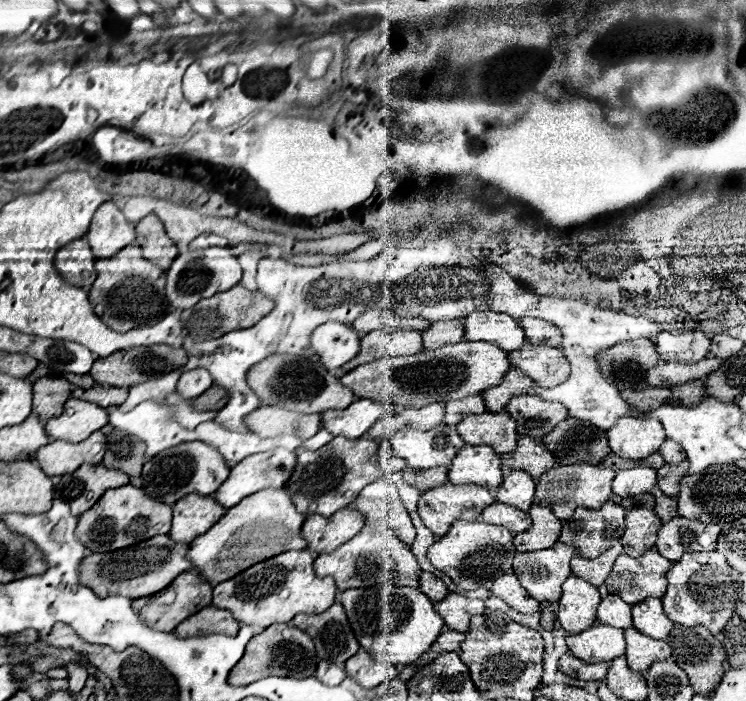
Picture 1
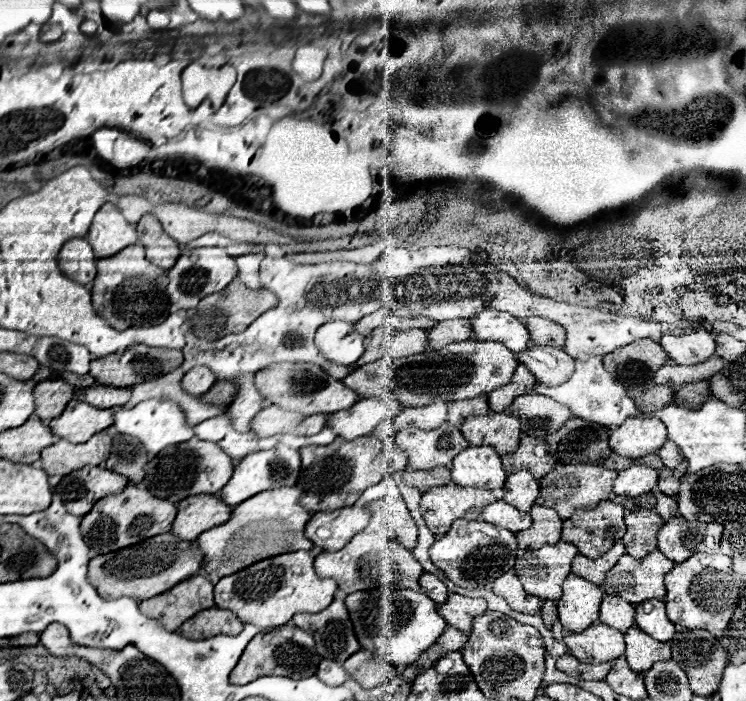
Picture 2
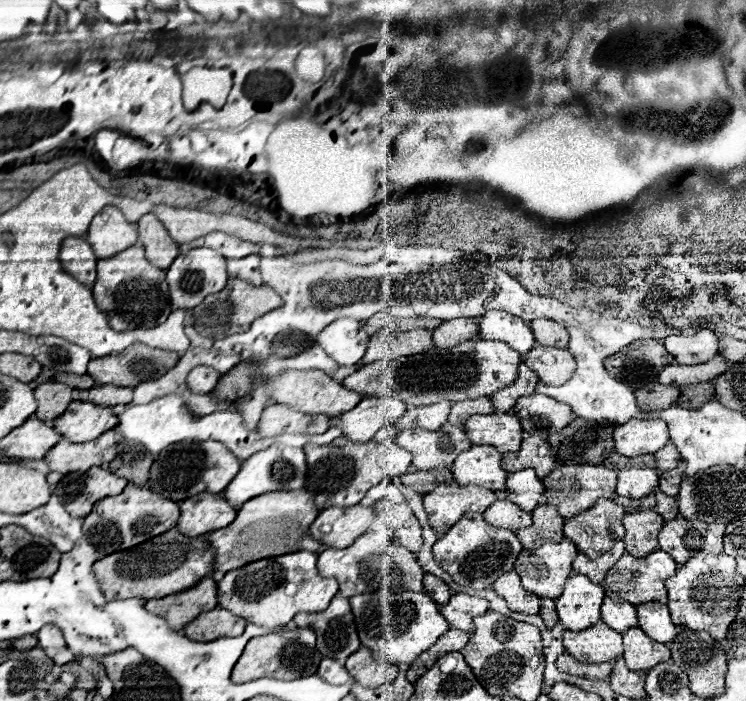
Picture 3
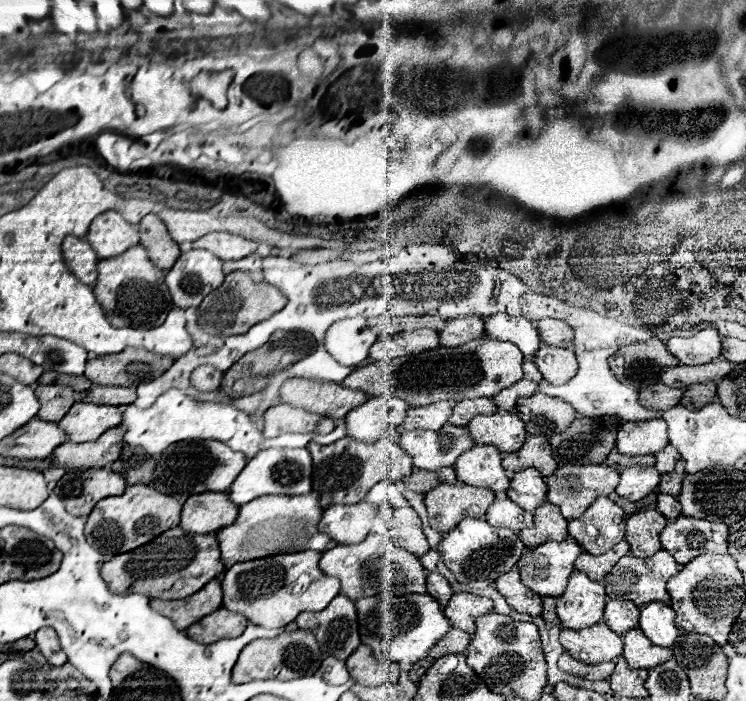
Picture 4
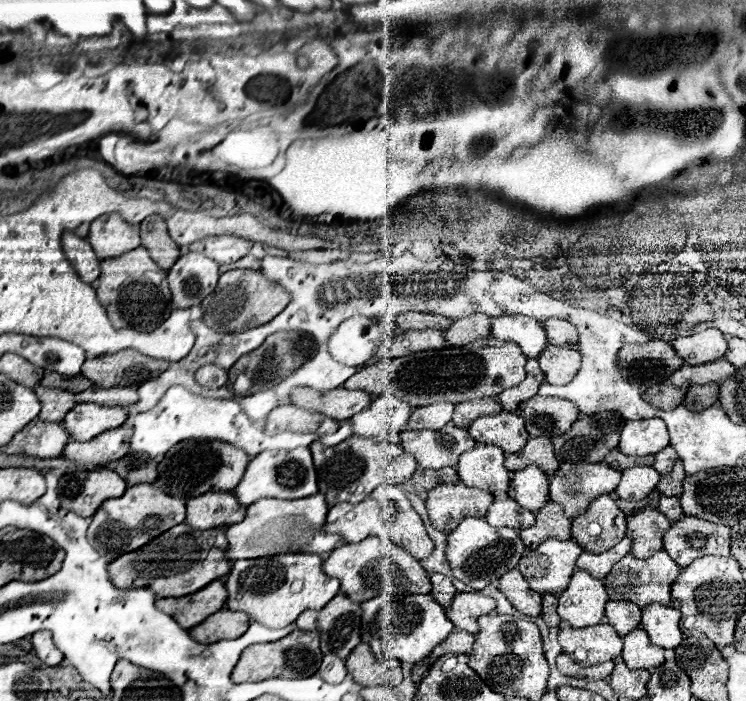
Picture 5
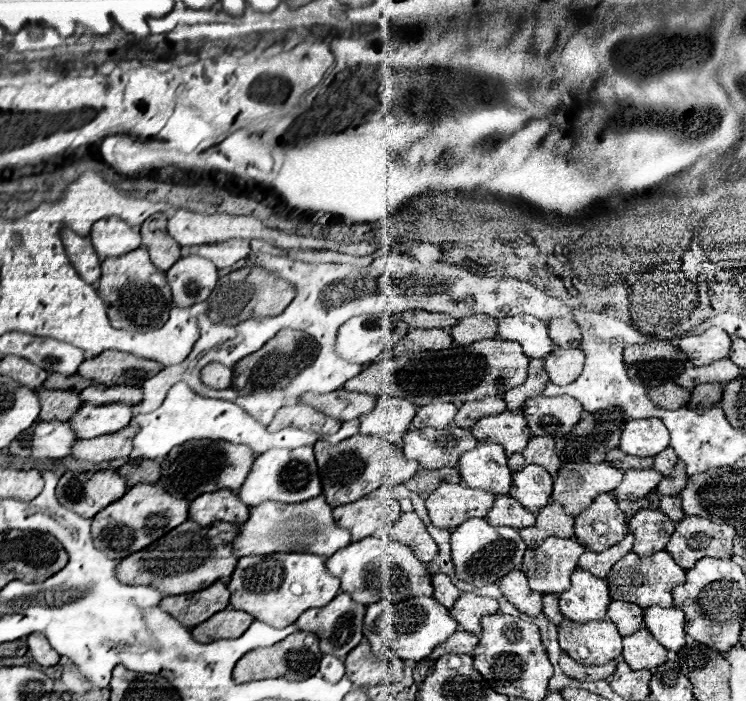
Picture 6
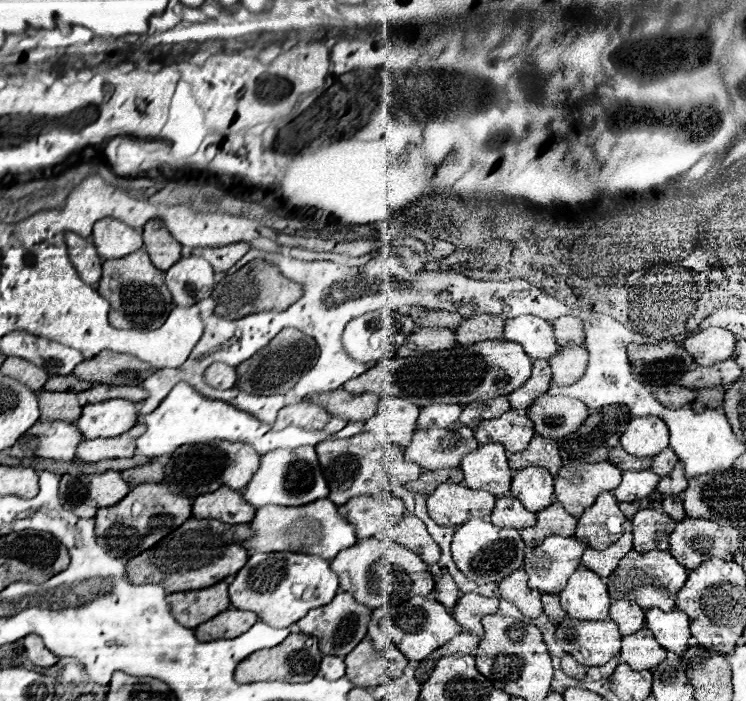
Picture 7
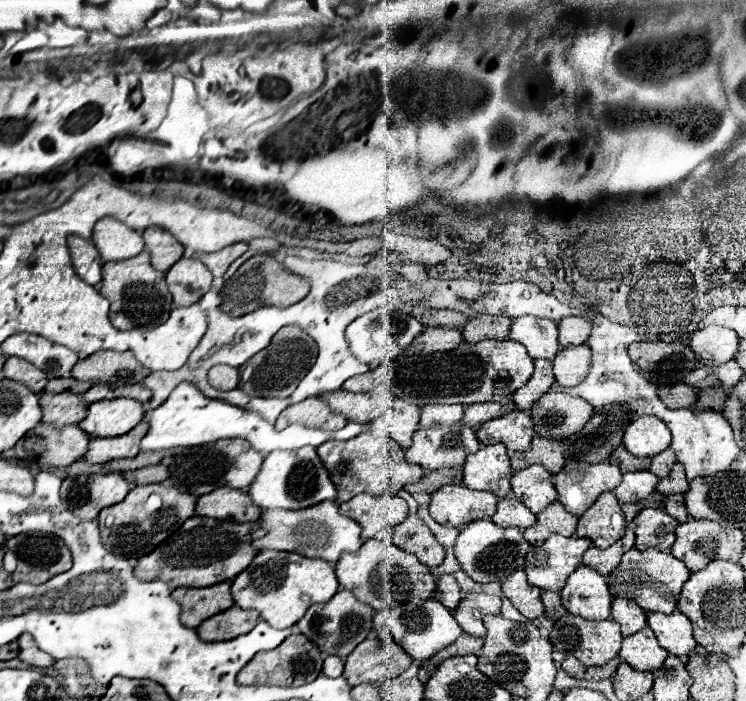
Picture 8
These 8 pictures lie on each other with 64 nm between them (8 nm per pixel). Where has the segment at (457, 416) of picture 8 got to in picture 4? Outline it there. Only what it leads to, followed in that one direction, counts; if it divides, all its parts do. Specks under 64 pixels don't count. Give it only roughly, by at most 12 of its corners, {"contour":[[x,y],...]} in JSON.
{"contour":[[448,400],[410,408],[402,430],[440,430],[452,414]]}

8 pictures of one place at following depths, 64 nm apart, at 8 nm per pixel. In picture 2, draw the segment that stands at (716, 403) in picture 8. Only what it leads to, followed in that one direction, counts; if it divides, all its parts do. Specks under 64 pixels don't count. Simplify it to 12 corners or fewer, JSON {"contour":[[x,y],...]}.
{"contour":[[710,384],[674,388],[674,404],[700,408],[710,398]]}

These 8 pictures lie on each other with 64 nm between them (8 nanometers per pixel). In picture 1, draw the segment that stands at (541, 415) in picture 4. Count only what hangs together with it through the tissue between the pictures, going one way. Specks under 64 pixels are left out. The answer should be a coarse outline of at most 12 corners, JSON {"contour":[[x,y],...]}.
{"contour":[[516,396],[506,410],[518,434],[544,438],[568,418],[566,406]]}

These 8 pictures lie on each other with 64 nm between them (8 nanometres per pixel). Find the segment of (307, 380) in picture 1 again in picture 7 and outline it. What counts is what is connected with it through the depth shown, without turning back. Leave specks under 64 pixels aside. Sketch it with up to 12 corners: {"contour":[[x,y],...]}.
{"contour":[[346,390],[308,396],[328,414],[364,422],[378,412],[376,394]]}

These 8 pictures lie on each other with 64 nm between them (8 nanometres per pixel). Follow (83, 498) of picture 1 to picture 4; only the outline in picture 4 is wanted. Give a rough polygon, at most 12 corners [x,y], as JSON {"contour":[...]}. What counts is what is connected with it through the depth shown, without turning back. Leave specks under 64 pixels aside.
{"contour":[[68,470],[54,492],[74,516],[124,494],[120,474]]}

